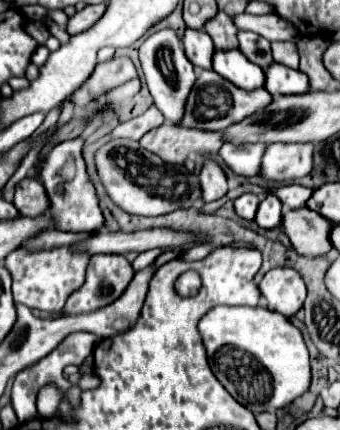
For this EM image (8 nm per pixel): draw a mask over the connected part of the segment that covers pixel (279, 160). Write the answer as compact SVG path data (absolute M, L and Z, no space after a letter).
M270 144L260 176L272 182L290 182L312 172L314 144Z

